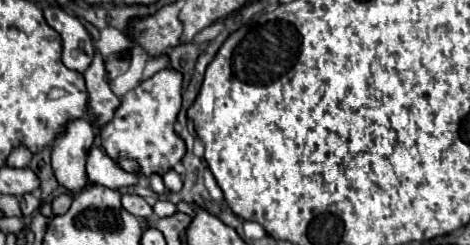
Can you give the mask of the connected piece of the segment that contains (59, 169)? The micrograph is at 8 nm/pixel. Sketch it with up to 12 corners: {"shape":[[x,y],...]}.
{"shape":[[85,119],[53,143],[51,165],[73,195],[91,185],[85,165],[95,133]]}

